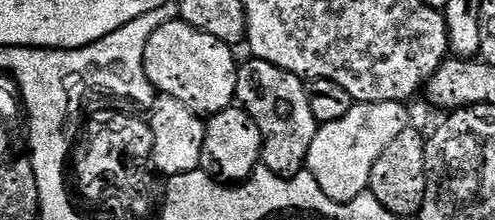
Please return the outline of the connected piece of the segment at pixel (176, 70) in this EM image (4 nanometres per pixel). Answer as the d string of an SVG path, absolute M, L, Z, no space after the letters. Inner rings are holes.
M177 20L164 23L160 28L156 28L156 32L152 32L146 45L142 66L159 95L180 100L180 104L187 106L194 114L209 116L231 109L236 102L239 63L234 62L234 54L230 50L233 50L231 43L216 40L216 36L208 36L208 32L200 32L187 22Z

